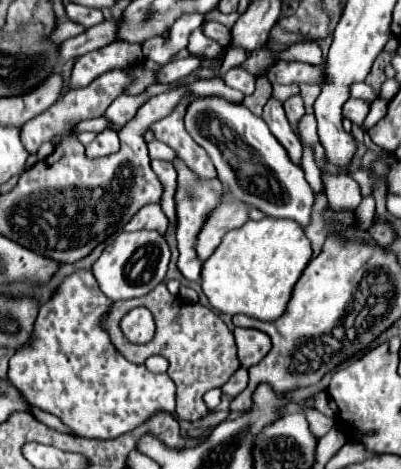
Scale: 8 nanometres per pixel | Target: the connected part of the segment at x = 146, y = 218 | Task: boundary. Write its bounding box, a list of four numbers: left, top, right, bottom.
[125,204,169,234]

